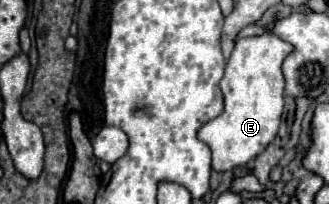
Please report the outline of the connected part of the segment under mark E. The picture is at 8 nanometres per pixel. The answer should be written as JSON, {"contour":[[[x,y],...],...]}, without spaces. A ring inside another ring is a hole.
{"contour":[[[271,30],[257,38],[237,40],[235,50],[227,60],[225,76],[219,82],[225,98],[225,108],[217,118],[205,122],[197,132],[199,140],[211,148],[211,168],[215,172],[233,172],[235,168],[249,164],[275,138],[283,112],[285,80],[281,76],[281,64],[287,54],[289,44],[273,36]]]}

